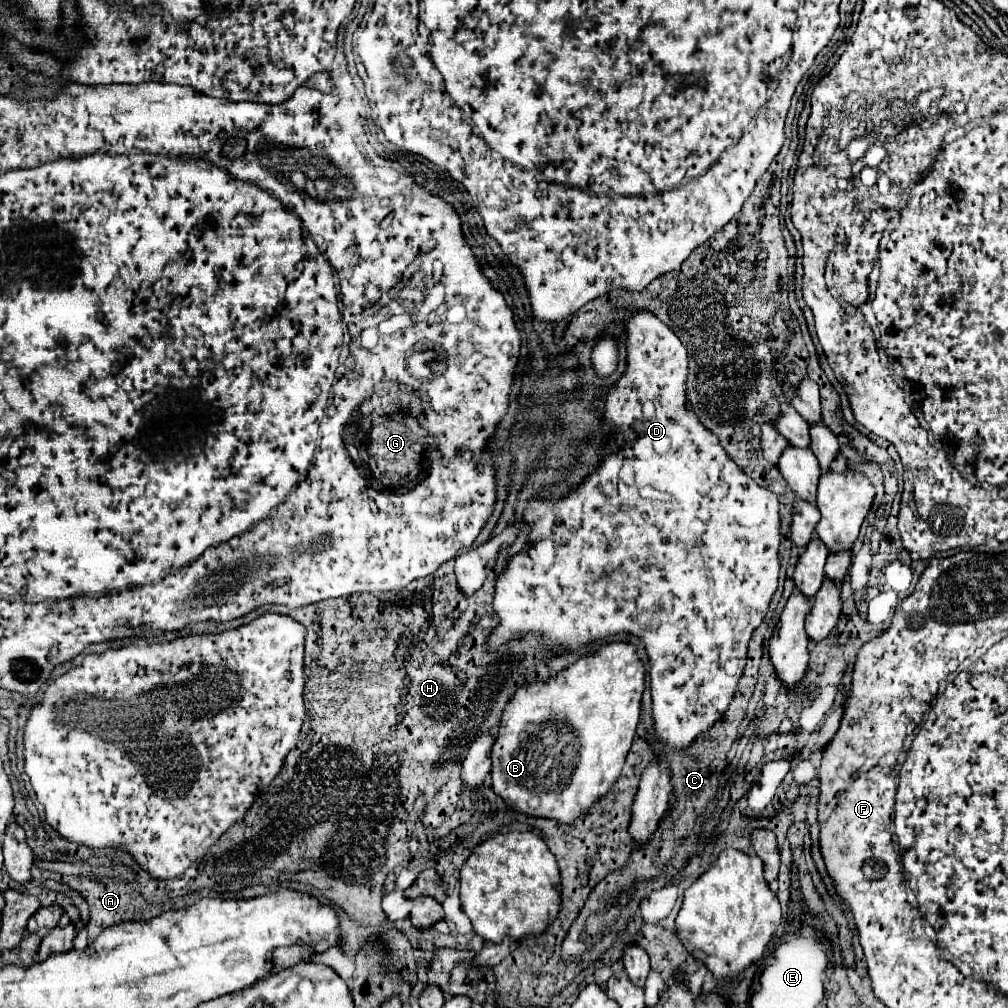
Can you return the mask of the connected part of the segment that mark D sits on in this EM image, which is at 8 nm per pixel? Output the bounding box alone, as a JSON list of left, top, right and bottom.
[488,312,780,750]

